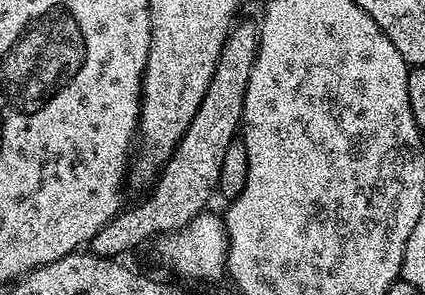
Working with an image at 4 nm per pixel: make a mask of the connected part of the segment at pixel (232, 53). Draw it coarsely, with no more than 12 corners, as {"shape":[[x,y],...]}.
{"shape":[[238,20],[207,95],[130,213],[89,240],[124,258],[210,208],[261,34]]}

